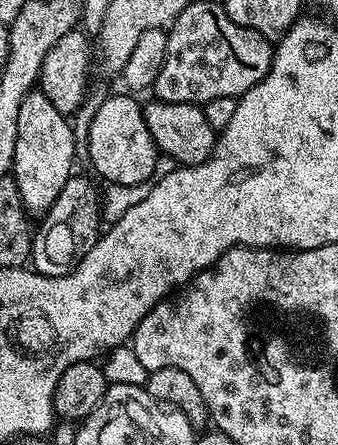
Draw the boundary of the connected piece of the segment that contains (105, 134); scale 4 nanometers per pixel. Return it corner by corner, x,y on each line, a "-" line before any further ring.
123,94
102,100
88,123
88,159
108,185
138,185
156,173
158,152
150,129
146,129
143,106
136,104
131,94

